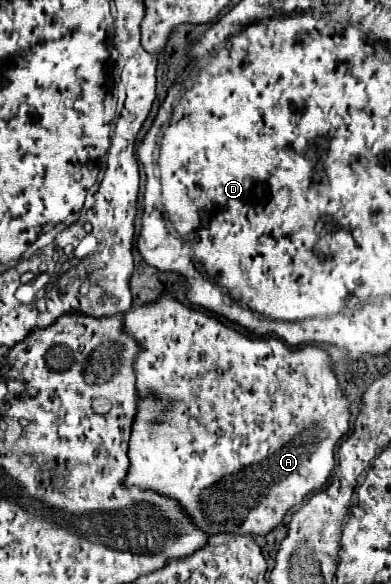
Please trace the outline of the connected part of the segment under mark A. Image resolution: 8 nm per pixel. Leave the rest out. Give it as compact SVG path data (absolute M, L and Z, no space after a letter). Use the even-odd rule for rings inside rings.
M162 296L162 300L146 306L134 306L124 314L124 326L134 338L140 342L142 352L136 360L136 382L138 390L144 396L138 416L132 426L132 438L130 438L130 472L126 476L128 486L140 486L150 488L160 494L172 496L180 500L180 504L186 508L186 512L194 518L194 524L202 528L208 534L220 534L220 532L232 532L232 534L268 534L274 530L290 506L302 502L302 498L324 486L328 480L332 468L334 468L334 446L348 430L348 402L342 398L342 392L338 388L336 376L330 368L330 360L324 350L316 346L304 346L304 348L288 348L278 338L248 338L232 328L226 328L216 318L206 316L206 312L182 306L172 296ZM152 394L158 396L154 402Z

